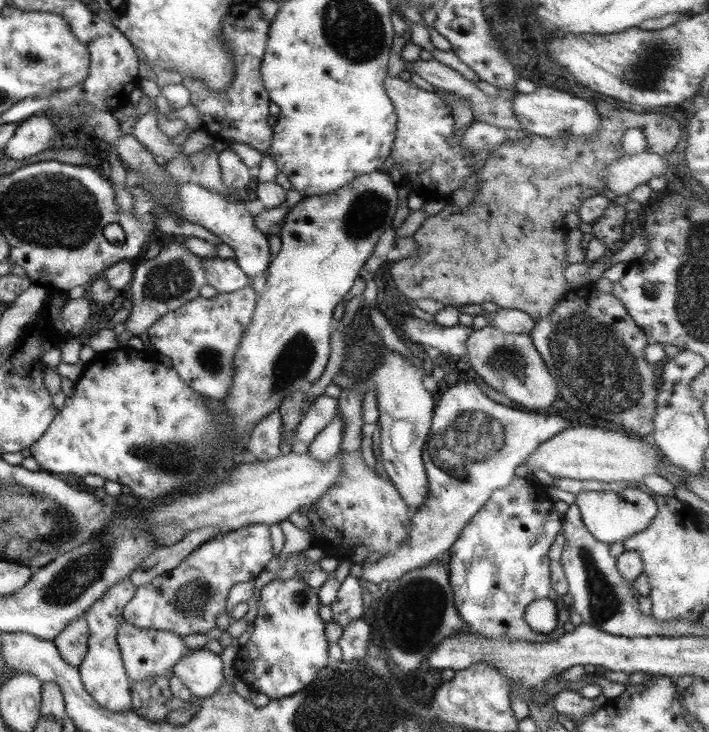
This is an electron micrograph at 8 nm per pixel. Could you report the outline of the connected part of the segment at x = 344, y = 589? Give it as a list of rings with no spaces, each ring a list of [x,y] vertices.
[[[355,572],[348,575],[341,584],[336,599],[331,603],[332,620],[338,622],[340,626],[348,626],[353,620],[364,616],[362,585],[363,582]]]

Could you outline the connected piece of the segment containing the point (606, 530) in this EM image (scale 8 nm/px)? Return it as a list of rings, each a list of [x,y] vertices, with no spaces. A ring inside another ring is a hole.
[[[630,487],[620,493],[583,491],[576,495],[575,504],[580,508],[582,523],[590,534],[607,545],[623,543],[626,538],[642,532],[659,514],[659,507],[648,494]]]

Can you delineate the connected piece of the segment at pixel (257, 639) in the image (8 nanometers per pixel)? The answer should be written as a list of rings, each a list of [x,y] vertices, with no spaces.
[[[299,578],[272,581],[262,588],[260,594],[251,618],[254,628],[245,646],[239,646],[234,660],[235,676],[243,680],[251,691],[262,692],[268,695],[270,700],[281,699],[306,688],[316,678],[316,674],[329,664],[329,643],[324,633],[325,621],[318,614],[320,599],[317,593]]]

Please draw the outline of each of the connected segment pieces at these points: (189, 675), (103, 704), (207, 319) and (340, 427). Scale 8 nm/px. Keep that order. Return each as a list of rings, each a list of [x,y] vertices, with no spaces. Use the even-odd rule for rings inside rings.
[[[208,648],[196,649],[180,658],[169,677],[176,675],[198,699],[214,696],[224,682],[223,664],[220,655]]]
[[[129,577],[124,578],[120,583],[110,586],[102,594],[102,598],[91,605],[84,615],[84,618],[88,621],[88,650],[77,669],[88,694],[94,697],[94,700],[101,708],[111,712],[131,710],[131,683],[126,674],[116,636],[118,636],[118,626],[123,620],[124,607],[132,600],[136,588],[137,586],[129,580]]]
[[[246,286],[236,292],[218,293],[212,298],[198,296],[190,302],[186,302],[173,311],[168,311],[164,316],[154,321],[148,328],[148,342],[153,346],[154,353],[158,357],[168,356],[172,360],[172,368],[178,372],[180,378],[192,390],[201,394],[204,398],[214,398],[214,400],[224,400],[228,396],[228,390],[232,386],[234,378],[234,354],[240,346],[240,340],[250,326],[254,308],[256,308],[256,298],[258,298],[259,288]]]
[[[338,413],[336,418],[332,419],[332,423],[325,430],[322,430],[310,444],[309,454],[321,464],[325,464],[341,452],[344,434],[344,417],[342,417],[342,413]]]

